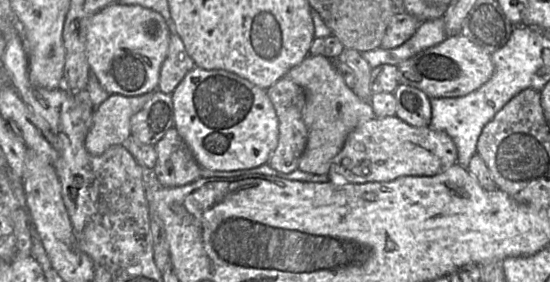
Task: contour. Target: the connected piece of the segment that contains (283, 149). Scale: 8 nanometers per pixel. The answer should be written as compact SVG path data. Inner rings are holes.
M282 77L267 90L279 121L278 145L267 164L278 172L290 173L298 169L299 161L305 151L308 131L303 121L303 108L306 104L305 91L289 78Z

